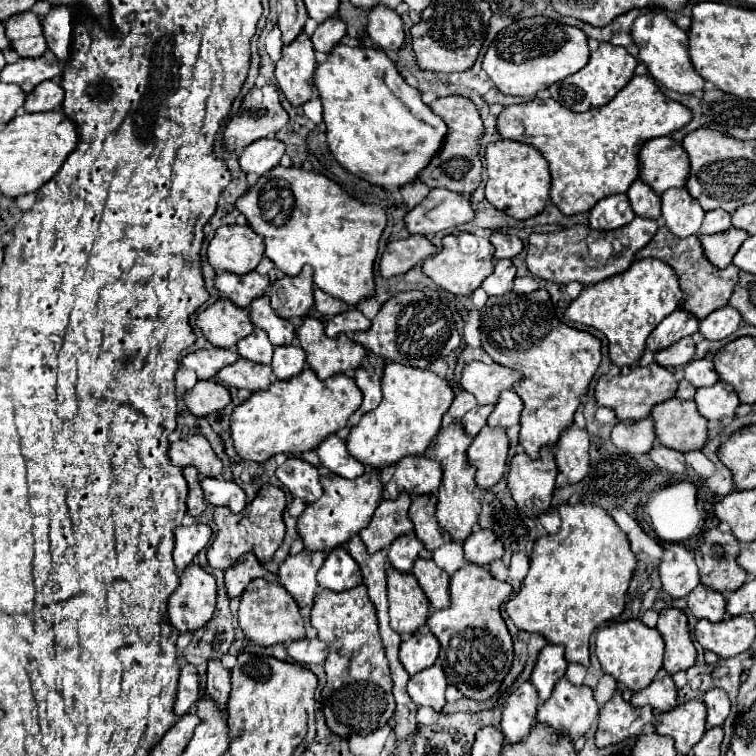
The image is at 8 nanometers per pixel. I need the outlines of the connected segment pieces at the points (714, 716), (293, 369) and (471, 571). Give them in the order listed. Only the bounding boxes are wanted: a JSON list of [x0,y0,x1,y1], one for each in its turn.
[[703,688,731,728],[231,344,361,462],[427,530,513,700]]

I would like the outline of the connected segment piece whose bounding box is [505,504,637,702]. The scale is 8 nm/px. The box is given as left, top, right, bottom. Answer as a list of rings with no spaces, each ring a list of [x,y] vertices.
[[[561,504],[559,514],[563,524],[569,524],[569,534],[565,538],[563,534],[543,536],[535,542],[531,570],[523,580],[523,588],[505,604],[505,612],[519,630],[537,632],[551,642],[541,650],[531,674],[531,684],[537,688],[541,702],[551,696],[557,680],[565,676],[567,662],[589,668],[589,636],[603,622],[621,616],[637,564],[627,536],[603,508]]]

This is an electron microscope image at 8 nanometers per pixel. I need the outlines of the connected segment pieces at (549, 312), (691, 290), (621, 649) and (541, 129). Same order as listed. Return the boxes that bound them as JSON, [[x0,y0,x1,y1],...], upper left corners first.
[[481,290,601,458],[637,226,739,320],[595,620,665,692],[497,74,691,216]]

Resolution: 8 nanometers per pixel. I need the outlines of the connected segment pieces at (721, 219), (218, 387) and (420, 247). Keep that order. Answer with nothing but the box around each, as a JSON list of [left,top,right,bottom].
[[699,210,731,234],[183,382,231,416],[379,236,437,278]]

